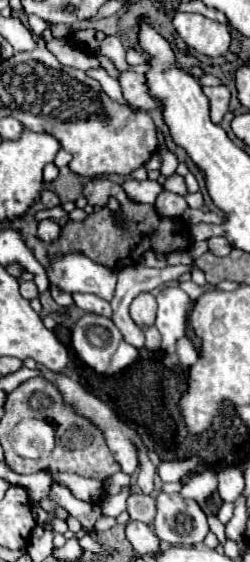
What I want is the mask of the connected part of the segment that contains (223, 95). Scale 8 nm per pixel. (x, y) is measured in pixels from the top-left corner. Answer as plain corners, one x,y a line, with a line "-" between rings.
217,86
217,88
203,88
205,96
211,100
211,120
215,124
219,124
223,120
223,116
229,110
231,104
231,92
227,90
227,86

